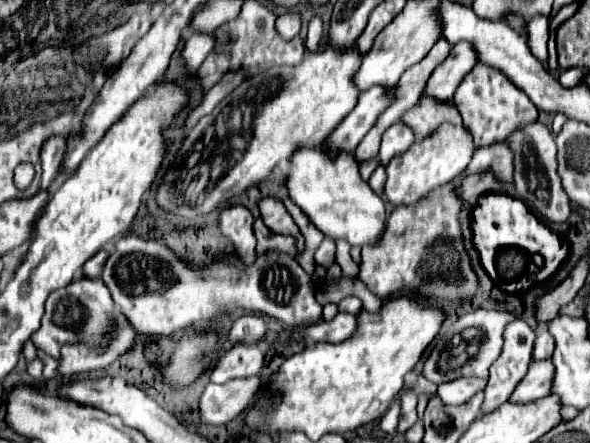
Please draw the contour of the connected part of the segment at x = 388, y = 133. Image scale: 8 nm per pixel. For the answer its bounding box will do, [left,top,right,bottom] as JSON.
[377,122,415,166]

